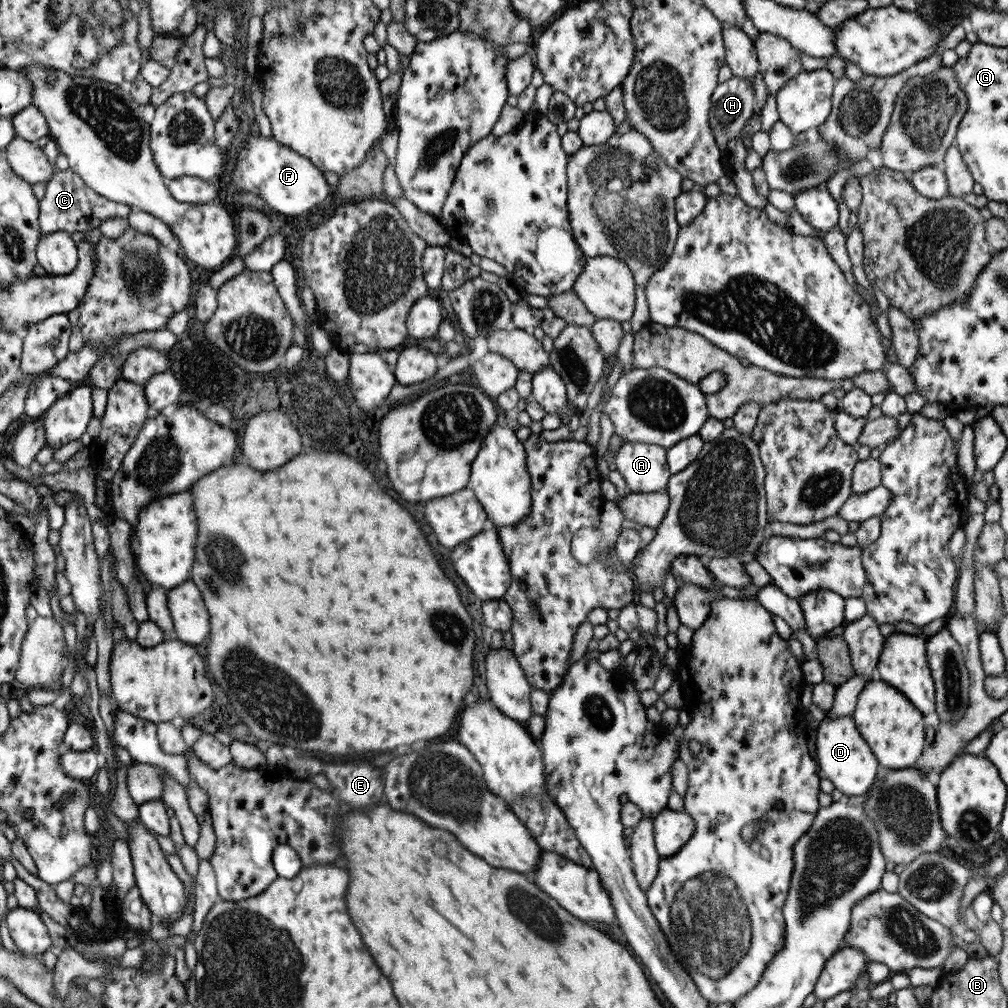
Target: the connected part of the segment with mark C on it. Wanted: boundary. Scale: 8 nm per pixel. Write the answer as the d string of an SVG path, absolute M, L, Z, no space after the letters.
M70 169L56 170L49 178L49 182L44 184L44 195L38 200L38 227L42 235L55 231L69 234L75 231L85 233L97 228L106 218L115 218L115 216L125 218L130 211L130 206L107 200L104 196L93 192Z

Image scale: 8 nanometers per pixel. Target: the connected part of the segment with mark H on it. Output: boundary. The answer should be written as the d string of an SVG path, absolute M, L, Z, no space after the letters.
M732 76L718 83L711 95L708 118L712 136L740 139L755 109L753 88L748 80Z

